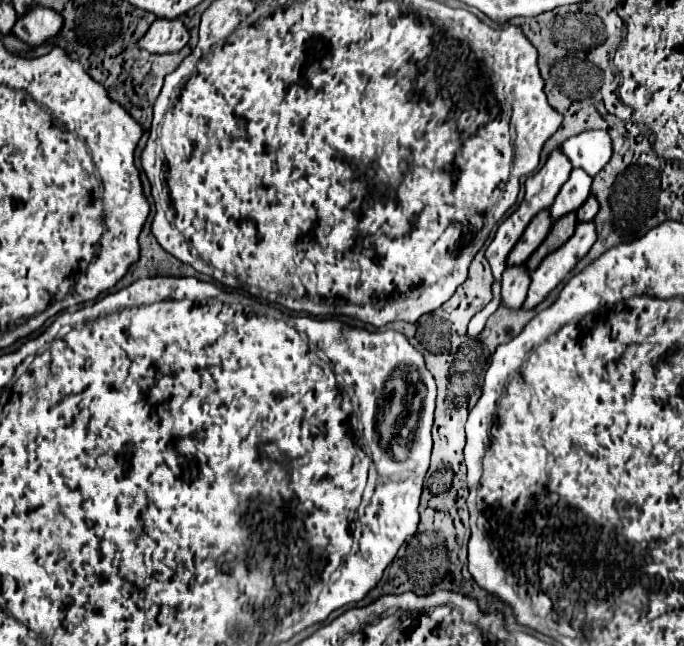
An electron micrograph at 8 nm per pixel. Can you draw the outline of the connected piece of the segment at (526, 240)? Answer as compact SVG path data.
M542 210L538 216L534 216L534 220L526 228L524 236L518 240L516 248L510 252L508 266L524 264L530 258L530 254L544 242L544 238L548 236L550 228L552 228L552 216L550 216L548 210Z

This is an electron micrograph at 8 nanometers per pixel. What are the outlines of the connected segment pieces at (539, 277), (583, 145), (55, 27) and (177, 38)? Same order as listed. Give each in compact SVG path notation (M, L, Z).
M578 222L574 236L558 250L548 254L542 264L532 272L532 284L524 302L524 308L532 308L540 304L576 266L576 262L588 254L592 244L596 242L596 226L594 222Z
M586 130L570 136L562 144L562 150L574 168L582 168L586 174L596 176L612 158L612 140L606 130Z
M32 4L28 6L24 16L16 18L12 32L30 46L40 46L44 40L58 34L60 28L62 28L62 16L58 12L40 4Z
M156 20L146 36L140 40L140 48L152 54L178 52L188 42L188 30L182 20Z

